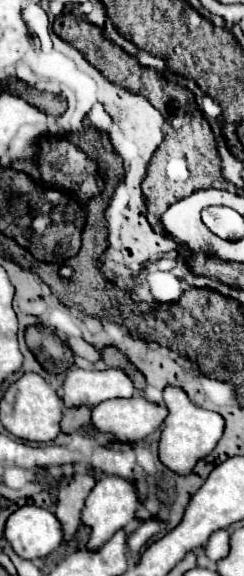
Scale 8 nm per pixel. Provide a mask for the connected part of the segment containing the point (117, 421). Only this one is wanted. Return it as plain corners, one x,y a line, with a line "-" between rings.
142,395
130,399
108,399
92,409
92,423
106,433
114,433
120,441
136,441
154,433
164,419
168,409
152,403

